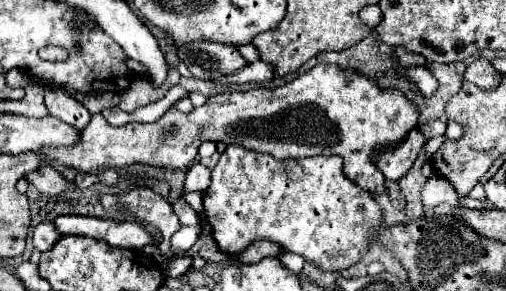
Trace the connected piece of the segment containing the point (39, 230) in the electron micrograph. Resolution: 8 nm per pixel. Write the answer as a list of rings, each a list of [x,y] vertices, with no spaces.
[[[45,221],[33,229],[33,245],[39,251],[49,251],[53,247],[53,243],[57,243],[59,237],[61,235],[57,233],[57,229],[51,221]]]

